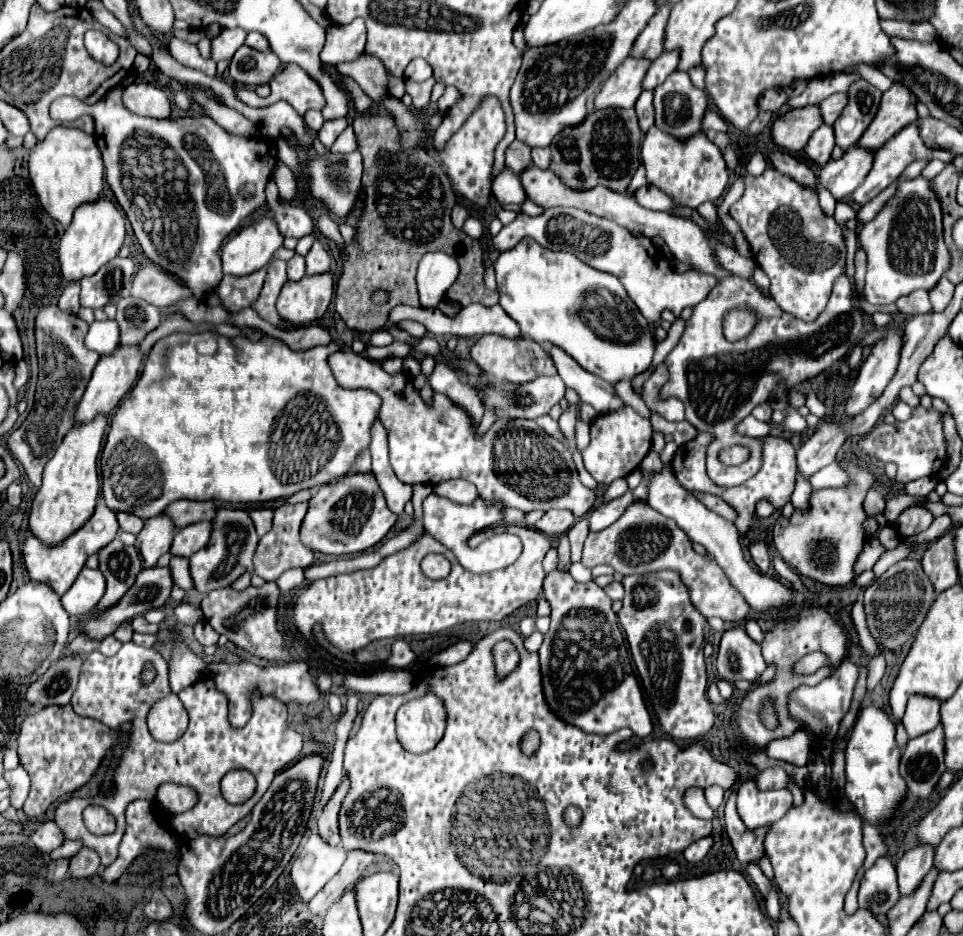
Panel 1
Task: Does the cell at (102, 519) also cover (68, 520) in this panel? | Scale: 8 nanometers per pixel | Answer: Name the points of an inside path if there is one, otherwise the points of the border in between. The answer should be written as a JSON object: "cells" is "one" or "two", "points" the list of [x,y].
{"cells":"two","points":[[55,545],[64,541],[74,531],[80,529],[92,517],[97,502],[100,500]]}

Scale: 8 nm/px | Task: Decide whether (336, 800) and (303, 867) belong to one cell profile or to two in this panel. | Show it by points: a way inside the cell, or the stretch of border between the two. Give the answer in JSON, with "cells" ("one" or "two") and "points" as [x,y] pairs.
{"cells":"two","points":[[316,831],[319,834],[321,834],[321,836],[325,838],[326,841],[328,841],[328,843],[340,843]]}

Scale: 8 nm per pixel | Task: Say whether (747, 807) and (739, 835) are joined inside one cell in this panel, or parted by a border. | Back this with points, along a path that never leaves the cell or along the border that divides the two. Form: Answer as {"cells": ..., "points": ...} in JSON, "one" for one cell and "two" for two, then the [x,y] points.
{"cells":"two","points":[[735,790],[737,792],[737,812],[740,814],[741,820],[746,824],[746,827],[748,829],[757,829],[763,827],[764,825],[771,824]]}

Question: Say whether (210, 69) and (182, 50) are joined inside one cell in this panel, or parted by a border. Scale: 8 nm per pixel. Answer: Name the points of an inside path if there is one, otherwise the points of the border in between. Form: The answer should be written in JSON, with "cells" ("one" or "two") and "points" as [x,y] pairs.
{"cells":"one","points":[[196,61]]}

